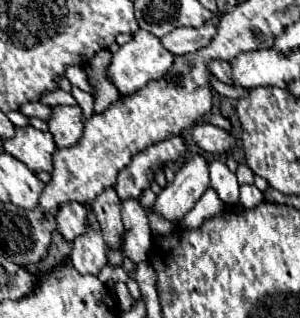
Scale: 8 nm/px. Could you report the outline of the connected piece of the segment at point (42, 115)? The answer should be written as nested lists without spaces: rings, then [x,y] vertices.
[[[29,102],[29,104],[21,106],[21,112],[23,112],[25,116],[29,116],[29,118],[39,118],[39,120],[43,120],[43,122],[49,122],[53,108],[47,106],[47,104],[43,104],[43,102]]]

